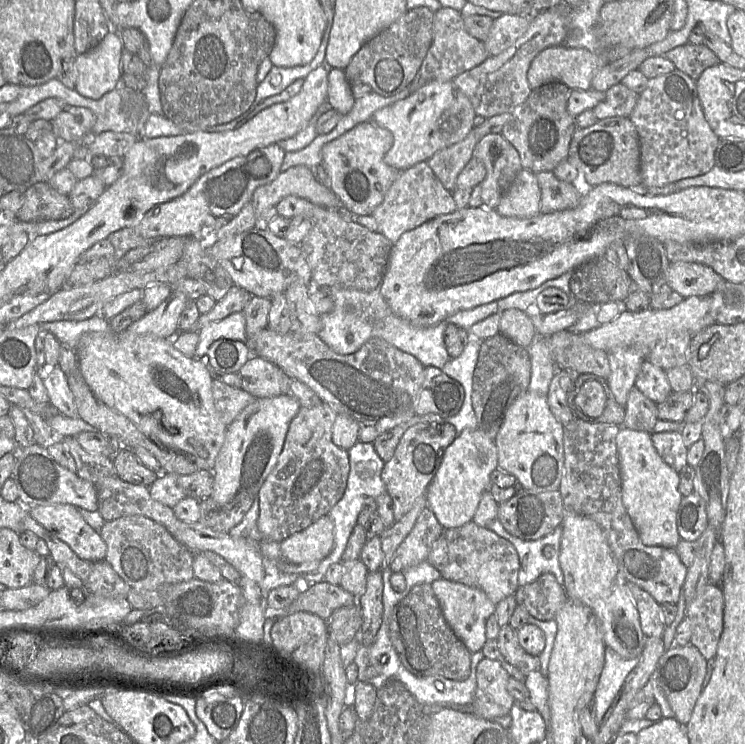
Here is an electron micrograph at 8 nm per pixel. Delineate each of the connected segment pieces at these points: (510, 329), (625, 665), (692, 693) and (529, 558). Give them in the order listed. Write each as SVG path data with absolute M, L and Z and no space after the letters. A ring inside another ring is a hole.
M520 309L501 312L500 333L522 347L528 347L536 333L530 316Z
M606 646L603 670L594 693L595 720L598 724L603 721L626 677L636 667L638 661L639 657L623 658Z
M692 643L685 646L674 645L662 654L657 669L659 684L674 712L675 719L682 724L687 724L702 692L702 684L707 672L707 660Z
M498 518L490 522L486 527L508 540L516 549L520 560L519 586L530 584L537 580L541 574L550 572L556 577L557 582L564 587L564 575L559 562L563 532L561 524L553 532L538 540L523 540L513 536L503 527ZM546 545L553 546L555 550L549 558L546 558L543 554Z

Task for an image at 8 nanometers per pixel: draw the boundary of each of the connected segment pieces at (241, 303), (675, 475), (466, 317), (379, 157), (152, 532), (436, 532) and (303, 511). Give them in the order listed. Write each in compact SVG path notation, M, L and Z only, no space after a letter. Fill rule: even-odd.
M233 285L226 295L216 302L214 308L210 312L203 315L200 314L197 323L189 331L198 332L211 322L217 322L233 313L242 312L250 298L251 294L249 292Z
M620 426L616 447L622 502L641 542L646 546L675 548L681 540L676 523L677 510L683 497L679 491L679 473L660 457L653 446L651 433Z
M342 287L326 288L333 300L330 312L320 315L321 329L318 337L338 354L352 354L358 351L364 343L373 337L378 337L392 346L418 359L424 367L434 366L442 369L450 359L444 342L444 332L449 324L469 330L475 323L498 312L497 301L476 306L472 309L461 310L444 321L431 327L414 327L409 322L395 315L384 297L380 287L370 291L358 291ZM346 306L352 306L345 310Z
M367 121L358 124L322 147L321 166L327 175L328 187L337 195L342 206L352 214L370 215L383 201L386 192L402 172L384 162L384 156L392 147L393 142L394 137L388 129L379 126L373 121Z
M141 515L124 516L106 521L100 530L100 535L107 545L105 561L129 586L127 600L133 609L148 610L162 606L162 598L157 591L160 587L178 582L189 581L194 578L194 554L180 544L172 534L162 525Z
M427 506L419 514L413 529L397 548L389 565L392 572L404 572L427 560L432 544L445 532L433 511Z
M321 402L313 407L300 407L290 422L277 463L258 492L257 529L261 541L282 542L328 515L344 494L349 456L332 441L332 428L337 413Z

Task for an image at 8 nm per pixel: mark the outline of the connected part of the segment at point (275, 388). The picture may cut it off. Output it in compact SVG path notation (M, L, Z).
M256 355L240 368L241 389L255 398L268 398L288 393L289 378L279 367Z

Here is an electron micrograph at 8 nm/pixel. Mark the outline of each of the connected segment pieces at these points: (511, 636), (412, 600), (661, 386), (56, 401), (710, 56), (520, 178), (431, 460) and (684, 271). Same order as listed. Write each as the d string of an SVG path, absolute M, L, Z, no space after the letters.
M506 624L499 629L498 647L505 660L517 667L525 676L531 671L539 671L539 656L527 653L520 645L515 629Z
M431 584L413 586L395 605L389 618L389 636L402 664L415 676L439 675L463 681L470 674L471 652L445 620Z
M647 359L641 365L635 386L656 404L664 402L672 392L666 371Z
M54 366L43 379L43 383L48 393L50 405L66 417L77 418L74 397L68 386L67 376L60 366Z
M686 43L669 50L662 56L695 81L705 69L720 63L718 57L704 44Z
M522 168L495 207L506 217L529 218L540 213L541 190L534 172Z
M418 423L409 427L402 435L395 452L386 461L381 472L386 490L393 501L395 521L408 513L426 490L437 473L444 453L457 437L456 428L450 423Z
M694 262L670 263L666 273L666 284L683 298L709 296L723 281L711 267Z

